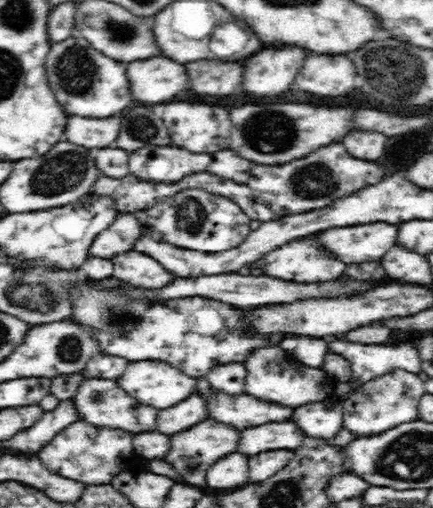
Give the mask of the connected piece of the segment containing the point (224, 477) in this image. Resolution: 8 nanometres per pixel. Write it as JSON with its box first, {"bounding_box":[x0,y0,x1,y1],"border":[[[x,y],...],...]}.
{"bounding_box":[206,452,248,488],"border":[[[234,452],[228,458],[218,460],[206,472],[210,488],[236,488],[248,484],[248,458]]]}

